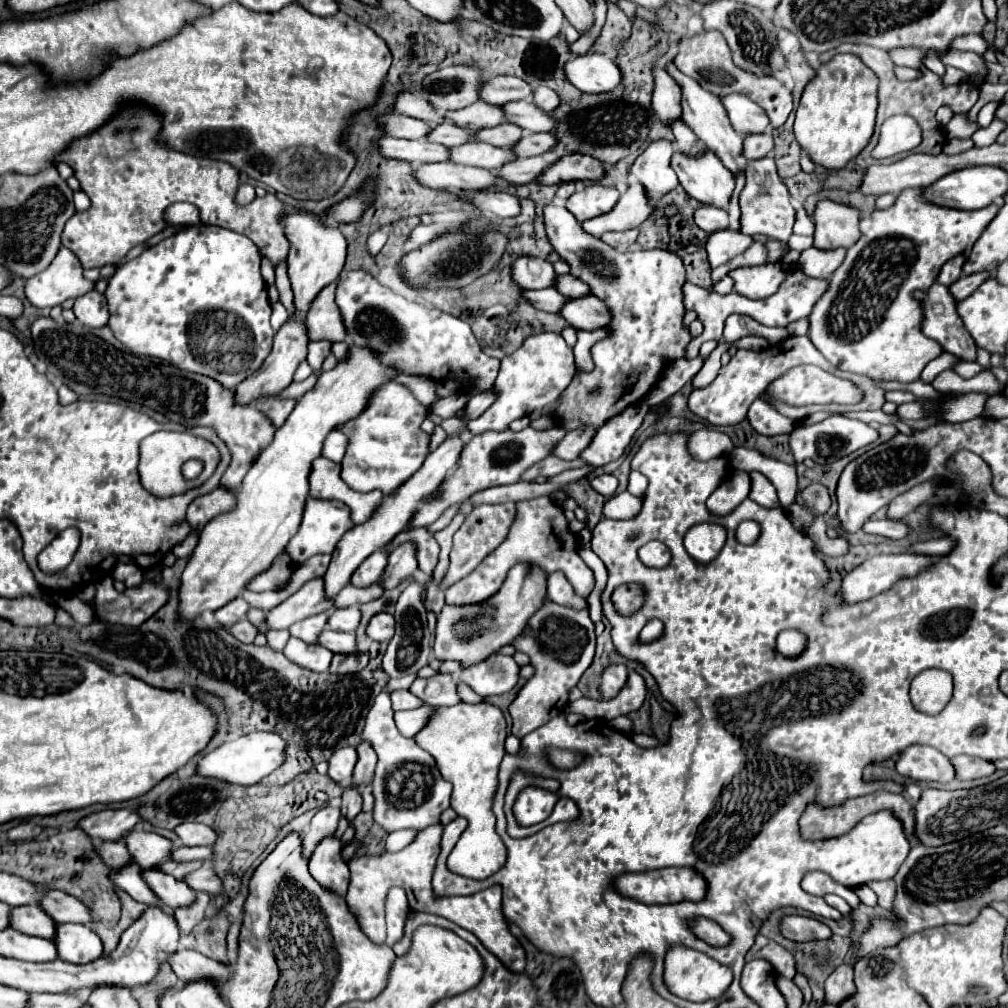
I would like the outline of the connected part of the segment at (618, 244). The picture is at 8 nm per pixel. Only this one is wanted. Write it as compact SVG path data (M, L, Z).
M631 229L631 231L623 231L623 233L605 233L601 237L601 241L609 243L611 247L615 247L619 251L625 251L633 243L635 237L637 237L637 229Z

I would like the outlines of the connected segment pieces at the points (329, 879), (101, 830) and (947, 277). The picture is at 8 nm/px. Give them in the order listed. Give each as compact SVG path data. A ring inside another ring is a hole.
M335 837L325 839L309 861L309 873L327 891L345 897L349 885L349 867L341 857L341 841Z
M117 809L117 811L101 811L87 815L79 827L91 835L93 839L101 841L123 841L123 837L143 821L135 811L131 809Z
M957 255L957 257L949 259L949 261L943 265L937 281L939 281L939 283L945 283L945 285L953 285L953 283L957 281L959 273L961 273L963 263L965 263L965 255Z

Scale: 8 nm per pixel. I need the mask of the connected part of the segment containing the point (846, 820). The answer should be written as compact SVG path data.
M873 791L869 795L863 797L855 797L855 799L847 799L843 805L839 807L831 807L831 809L823 809L817 805L809 805L805 809L805 813L799 819L799 829L801 829L801 837L807 841L817 841L817 839L827 839L827 837L839 837L845 831L851 829L851 825L857 825L865 815L871 815L875 811L883 811L889 809L893 811L893 815L903 823L905 827L905 837L909 839L909 843L919 843L917 835L915 835L915 811L911 807L911 803L907 801L905 795L901 793L891 793L891 791Z

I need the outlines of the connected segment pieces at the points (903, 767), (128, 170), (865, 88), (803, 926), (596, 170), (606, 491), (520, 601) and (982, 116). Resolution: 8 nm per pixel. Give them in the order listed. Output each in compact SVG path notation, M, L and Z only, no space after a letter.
M913 745L907 747L897 761L897 771L903 777L913 781L937 781L951 783L953 781L953 765L949 757L933 747Z
M129 103L123 109L119 109L103 127L95 129L93 133L73 139L55 159L57 163L67 163L75 177L81 183L81 189L89 195L91 207L87 211L77 211L65 225L61 243L69 247L75 255L79 255L79 261L83 267L103 267L107 263L119 263L135 245L151 239L159 231L167 227L165 223L165 209L177 201L187 201L199 207L201 221L205 225L219 225L225 229L231 229L235 233L247 235L257 249L267 255L273 263L277 259L285 259L289 253L289 239L285 237L281 217L289 213L289 207L277 197L277 195L265 195L255 197L249 205L241 207L235 203L237 187L239 187L239 171L225 161L215 161L209 157L195 157L189 153L173 151L165 143L159 141L161 131L161 115L153 111L151 107L141 107L139 103Z
M835 55L807 83L797 115L795 137L815 165L843 169L871 141L877 109L877 77L855 55Z
M785 915L781 919L779 929L785 938L801 943L815 941L815 939L829 939L833 935L823 921L813 917L801 917L801 915Z
M569 155L557 161L539 177L541 185L559 185L569 181L597 181L605 175L605 163L591 155Z
M603 473L603 475L593 477L593 479L591 479L591 485L593 485L593 489L595 489L597 493L601 493L601 495L605 495L605 497L611 497L611 495L615 493L615 489L617 489L617 479L615 479L613 475Z
M517 563L509 569L501 589L483 603L445 605L437 615L433 655L439 661L457 661L461 669L485 661L523 633L529 617L539 611L547 595L547 573L539 565Z
M989 102L984 105L978 113L977 122L983 127L987 127L987 125L993 120L995 111L999 104L999 102Z

